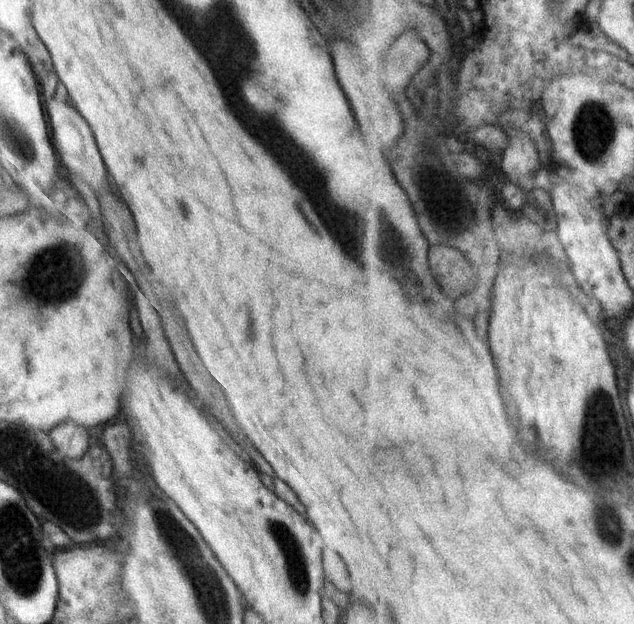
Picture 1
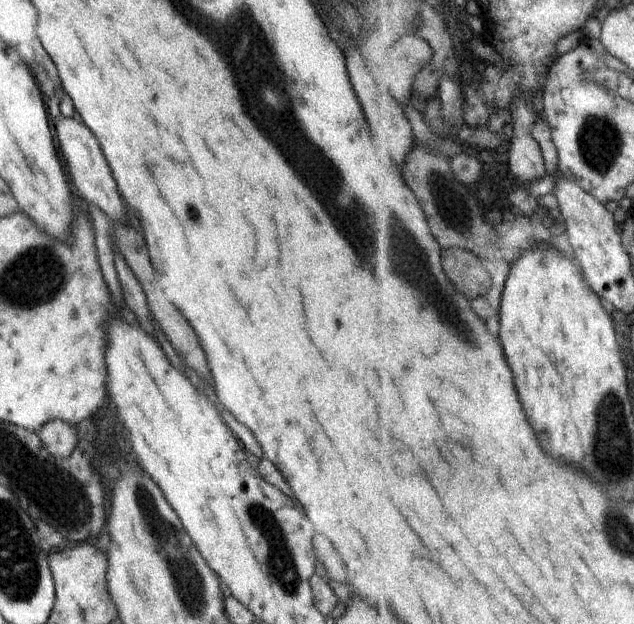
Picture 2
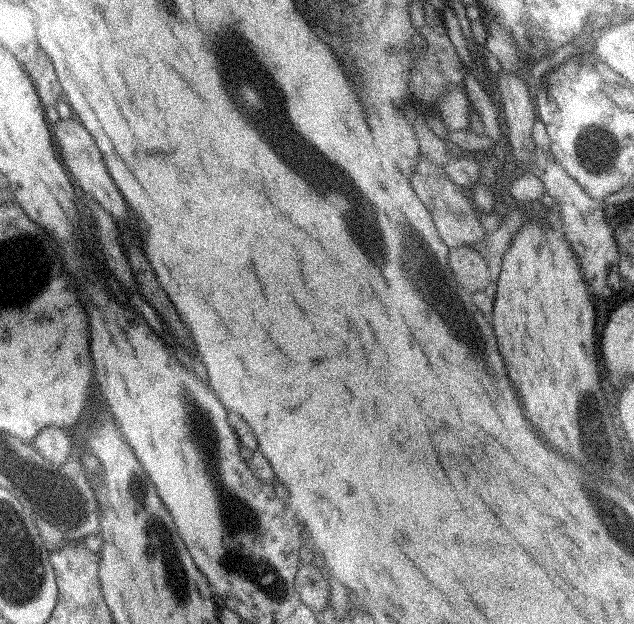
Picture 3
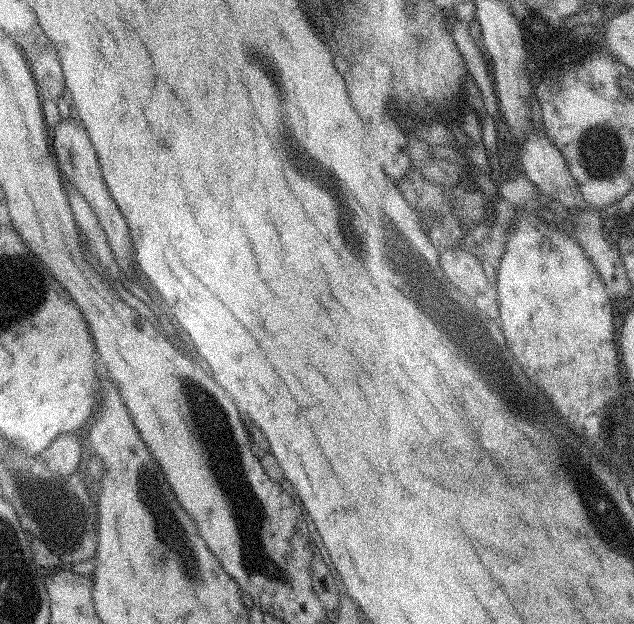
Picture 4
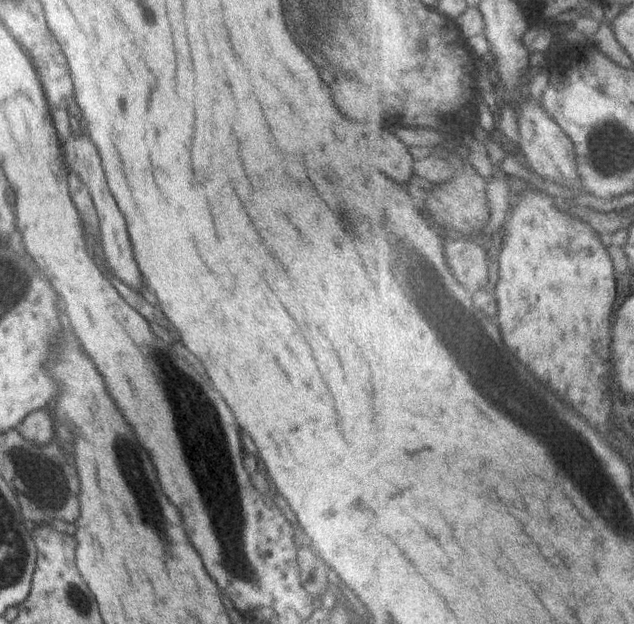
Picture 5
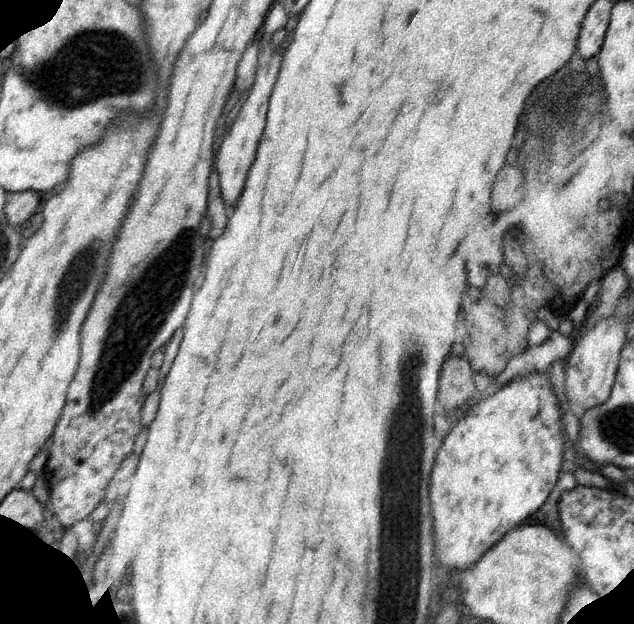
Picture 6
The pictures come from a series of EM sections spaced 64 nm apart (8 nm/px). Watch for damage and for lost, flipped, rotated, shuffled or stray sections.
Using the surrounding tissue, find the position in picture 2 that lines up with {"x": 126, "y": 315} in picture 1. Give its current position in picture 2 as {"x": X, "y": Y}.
{"x": 116, "y": 304}

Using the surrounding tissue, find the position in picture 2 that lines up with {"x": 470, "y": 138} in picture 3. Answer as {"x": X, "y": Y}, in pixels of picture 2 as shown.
{"x": 469, "y": 135}

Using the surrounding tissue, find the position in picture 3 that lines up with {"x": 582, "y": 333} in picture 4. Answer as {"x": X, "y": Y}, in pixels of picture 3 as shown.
{"x": 563, "y": 328}

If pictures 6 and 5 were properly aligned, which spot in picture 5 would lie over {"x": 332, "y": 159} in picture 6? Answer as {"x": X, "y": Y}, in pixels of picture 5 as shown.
{"x": 185, "y": 177}

